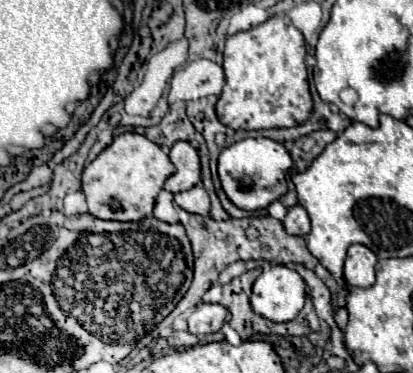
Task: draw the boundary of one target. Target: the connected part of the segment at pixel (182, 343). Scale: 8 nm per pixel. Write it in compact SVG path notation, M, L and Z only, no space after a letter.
M174 331L172 337L168 337L168 345L170 347L192 347L198 341L200 339L196 335L192 335L190 331Z

